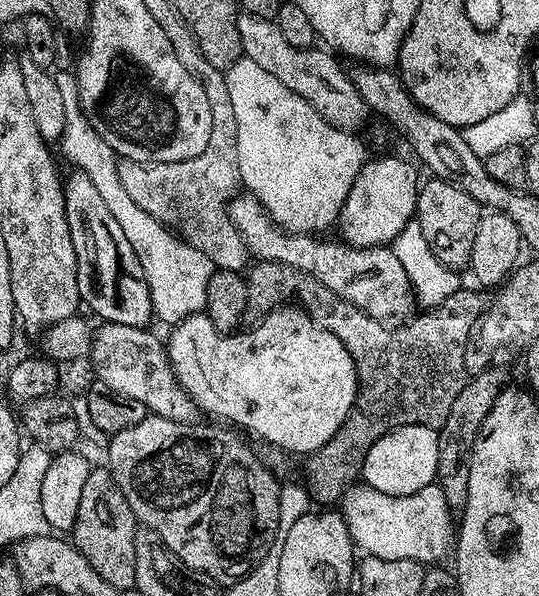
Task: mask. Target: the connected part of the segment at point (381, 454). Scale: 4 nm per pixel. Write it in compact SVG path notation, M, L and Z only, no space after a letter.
M410 424L402 428L394 428L366 452L362 478L378 492L390 496L410 496L422 488L436 482L438 472L438 440L437 427Z

